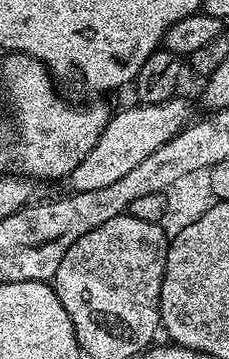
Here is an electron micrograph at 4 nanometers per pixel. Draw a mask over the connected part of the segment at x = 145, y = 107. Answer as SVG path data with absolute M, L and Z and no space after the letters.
M178 94L167 102L159 104L134 103L134 108L125 108L122 112L114 111L109 117L103 134L99 134L99 142L91 146L91 154L71 170L67 184L73 192L86 192L87 190L103 190L103 186L111 186L111 182L119 182L123 174L131 174L143 158L155 154L159 146L171 142L185 128L189 127L195 113L189 109L189 104Z

